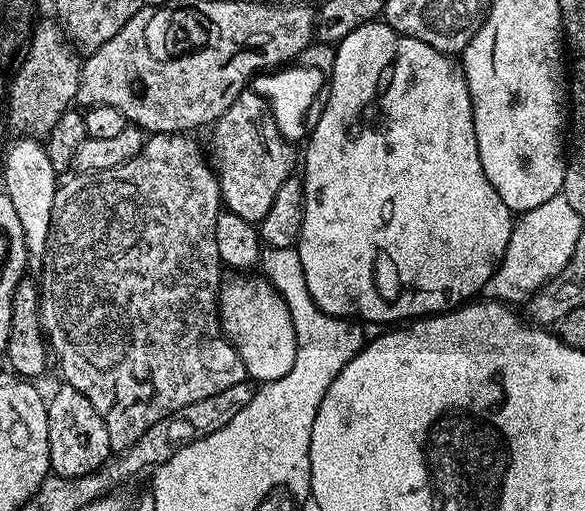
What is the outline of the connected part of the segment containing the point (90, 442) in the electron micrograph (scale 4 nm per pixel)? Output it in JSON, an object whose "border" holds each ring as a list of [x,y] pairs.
{"border":[[[67,385],[53,393],[48,404],[48,444],[50,445],[51,474],[61,475],[67,479],[82,477],[86,473],[94,473],[103,463],[108,462],[113,454],[110,445],[110,433],[106,433],[106,425],[102,417],[98,417],[98,409],[78,393],[78,389]]]}

